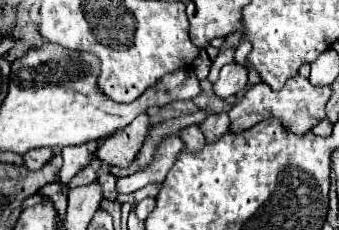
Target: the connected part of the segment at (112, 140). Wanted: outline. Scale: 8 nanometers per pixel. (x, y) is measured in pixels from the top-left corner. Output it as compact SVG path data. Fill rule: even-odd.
M140 114L132 124L106 138L96 148L96 156L110 166L126 168L138 154L140 146L144 144L148 130L150 130L150 120L146 114Z

